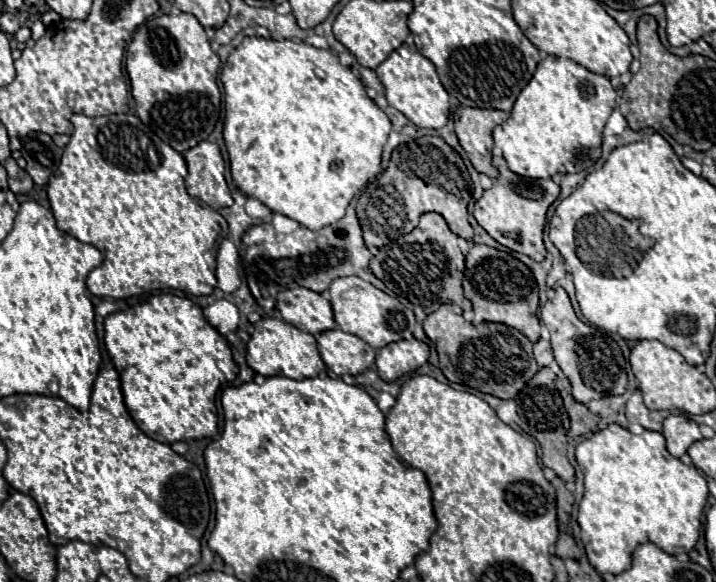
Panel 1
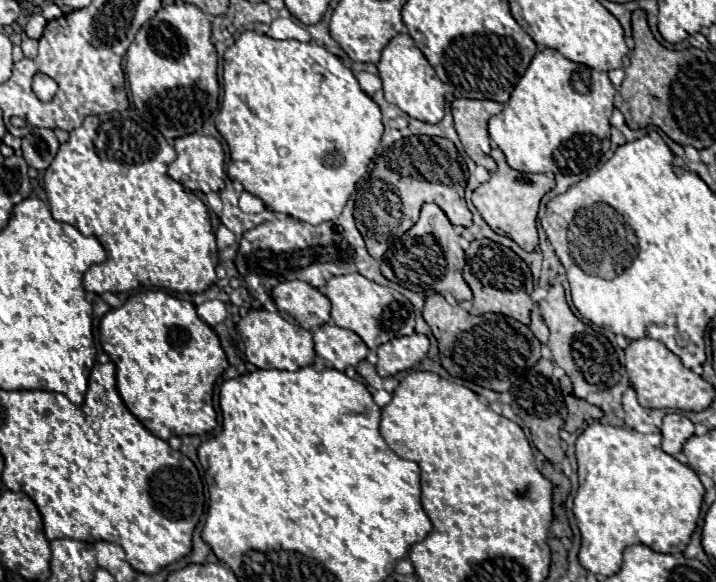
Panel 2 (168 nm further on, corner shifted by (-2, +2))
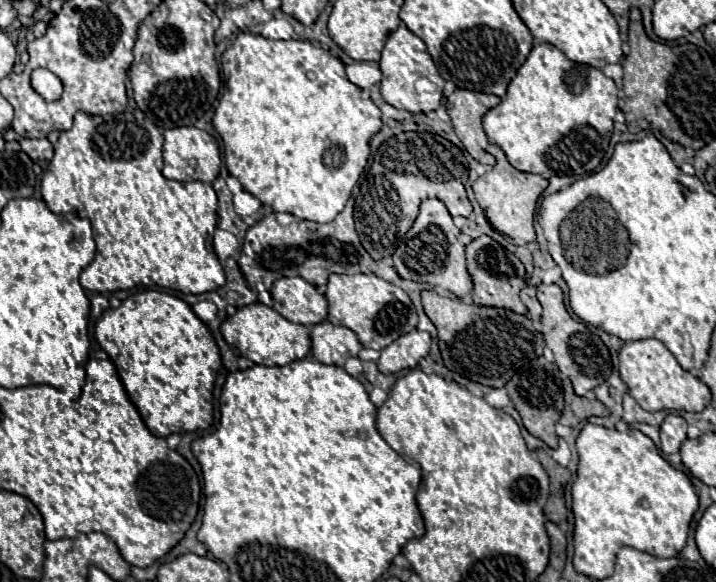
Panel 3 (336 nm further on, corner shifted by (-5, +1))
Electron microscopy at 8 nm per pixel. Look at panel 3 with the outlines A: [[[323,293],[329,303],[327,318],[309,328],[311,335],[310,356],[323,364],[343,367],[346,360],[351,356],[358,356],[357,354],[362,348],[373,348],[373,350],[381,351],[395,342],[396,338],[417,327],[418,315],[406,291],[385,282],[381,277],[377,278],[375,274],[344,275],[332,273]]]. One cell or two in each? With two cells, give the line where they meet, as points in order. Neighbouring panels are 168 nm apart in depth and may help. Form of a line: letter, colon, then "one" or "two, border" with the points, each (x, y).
A: two, border (326, 319), (332, 323), (348, 327), (358, 337), (358, 341), (363, 347)

